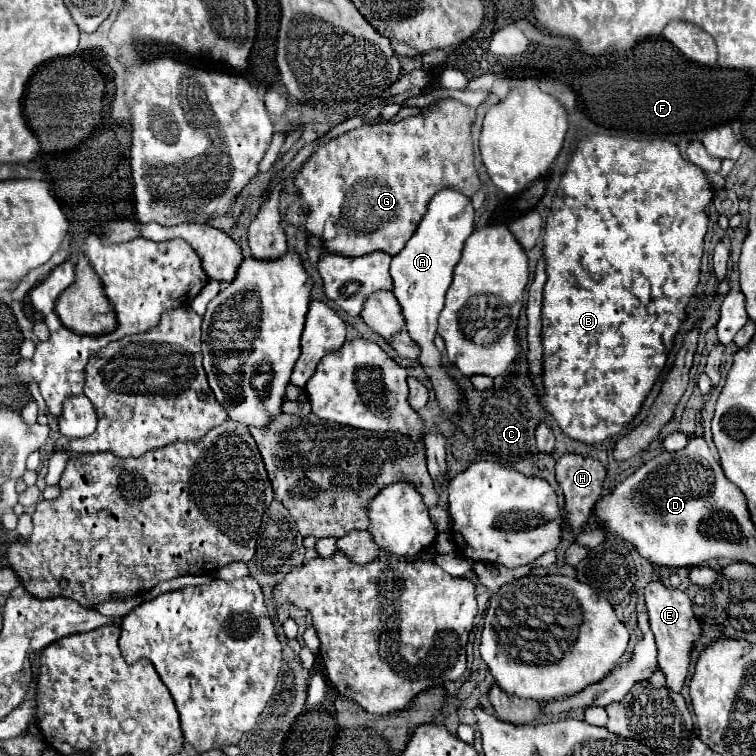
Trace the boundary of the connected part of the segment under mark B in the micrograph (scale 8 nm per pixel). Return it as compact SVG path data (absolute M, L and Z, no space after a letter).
M587 134L579 140L577 150L561 178L559 190L553 196L551 212L545 222L545 238L543 238L547 282L543 286L543 308L541 308L541 320L543 320L541 338L545 348L543 352L545 396L541 398L541 406L569 438L585 444L599 444L611 436L617 436L635 418L635 414L639 414L647 394L651 392L655 380L665 368L667 354L673 348L673 338L685 320L685 306L699 282L703 238L707 234L707 222L709 222L705 210L711 198L713 198L711 180L705 176L705 172L699 166L683 158L679 148L669 140L627 140L607 134Z

